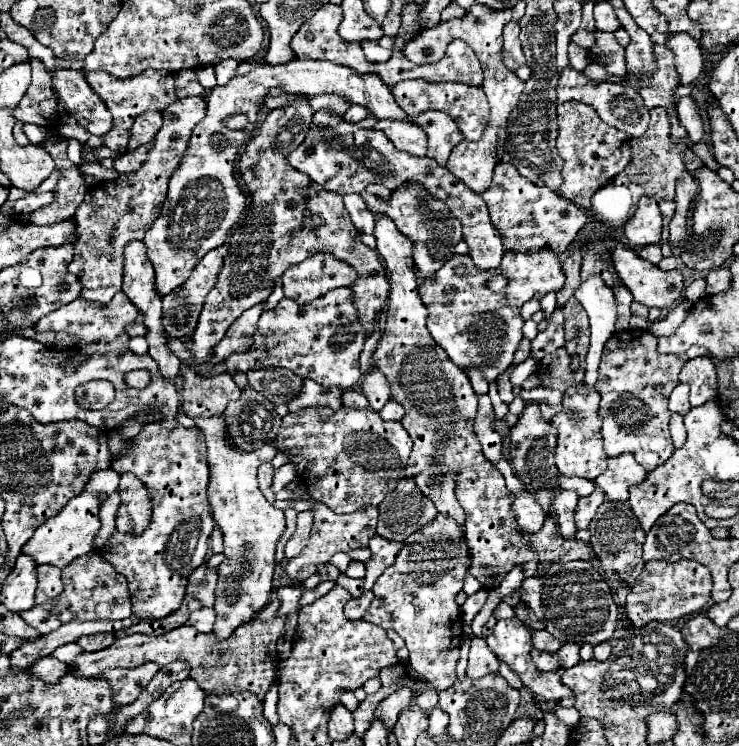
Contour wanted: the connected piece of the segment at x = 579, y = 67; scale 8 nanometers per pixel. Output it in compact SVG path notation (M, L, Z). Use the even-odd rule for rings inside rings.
M571 42L568 47L568 57L570 65L577 71L583 71L592 61L580 61L584 55L583 50L579 48L575 43Z

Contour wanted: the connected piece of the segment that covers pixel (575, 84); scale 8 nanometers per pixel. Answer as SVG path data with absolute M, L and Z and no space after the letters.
M567 66L561 72L559 86L557 86L557 104L563 104L567 100L579 100L589 106L593 106L599 114L599 118L617 130L625 132L629 138L639 138L649 128L649 110L643 104L643 98L639 92L635 92L631 86L625 84L613 84L613 82L595 82L587 78L583 72L575 72L571 66Z

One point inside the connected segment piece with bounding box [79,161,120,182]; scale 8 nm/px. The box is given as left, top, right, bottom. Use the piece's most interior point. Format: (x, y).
(100, 173)

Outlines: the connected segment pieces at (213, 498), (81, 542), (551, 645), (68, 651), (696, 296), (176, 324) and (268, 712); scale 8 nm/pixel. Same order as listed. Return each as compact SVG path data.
M209 416L209 418L195 418L195 426L199 430L203 430L205 440L207 440L207 450L209 450L209 484L207 484L207 498L209 504L213 508L213 518L219 524L219 528L223 530L223 556L225 560L219 564L217 572L219 572L219 580L217 580L217 588L215 588L215 612L217 612L217 620L215 620L215 636L219 640L231 636L231 632L239 626L245 624L253 618L255 612L259 612L269 600L271 600L271 580L273 580L273 568L275 568L275 546L279 542L279 538L285 532L285 512L277 510L273 504L269 504L265 500L265 496L259 492L257 486L257 468L263 462L269 462L275 458L275 454L279 452L275 448L273 442L265 442L261 448L257 448L255 452L239 452L239 448L231 442L231 438L227 438L227 424L225 424L225 416Z
M105 468L91 474L91 480L87 480L87 488L75 498L67 502L51 520L43 522L31 540L21 548L23 554L31 556L37 564L51 564L57 568L65 568L71 560L77 556L83 556L85 552L93 550L93 536L97 534L101 522L99 522L99 494L101 492L115 492L119 486L119 474L113 468Z
M539 630L533 634L533 646L541 652L551 652L551 654L555 654L561 648L561 644L547 630Z
M65 644L65 646L59 646L51 656L63 660L65 664L69 664L69 662L73 660L73 656L75 656L75 654L81 654L81 652L83 652L83 650L81 650L77 644Z
M703 278L691 282L691 284L685 288L685 298L687 298L689 302L697 302L697 300L701 300L703 296L705 296L705 280L703 280Z
M223 244L223 248L215 248L211 252L207 252L207 256L203 256L203 260L199 260L199 264L195 266L195 272L189 276L189 280L177 288L175 292L163 296L163 328L169 336L191 336L191 332L195 330L197 318L201 314L203 308L203 300L207 296L207 292L211 292L211 288L215 288L215 280L219 274L219 268L223 268L223 256L227 254L227 244Z
M271 686L271 690L267 692L265 700L263 700L263 706L265 706L265 718L275 726L279 724L279 718L277 718L277 688Z

